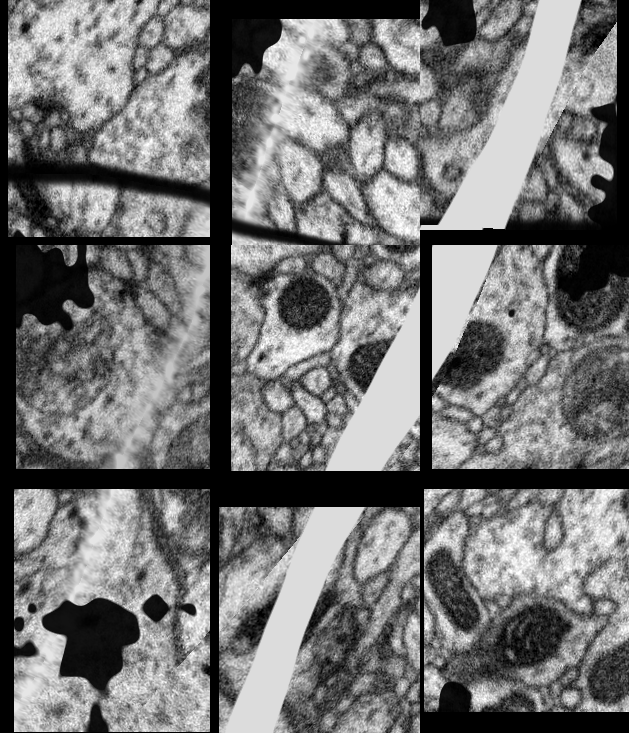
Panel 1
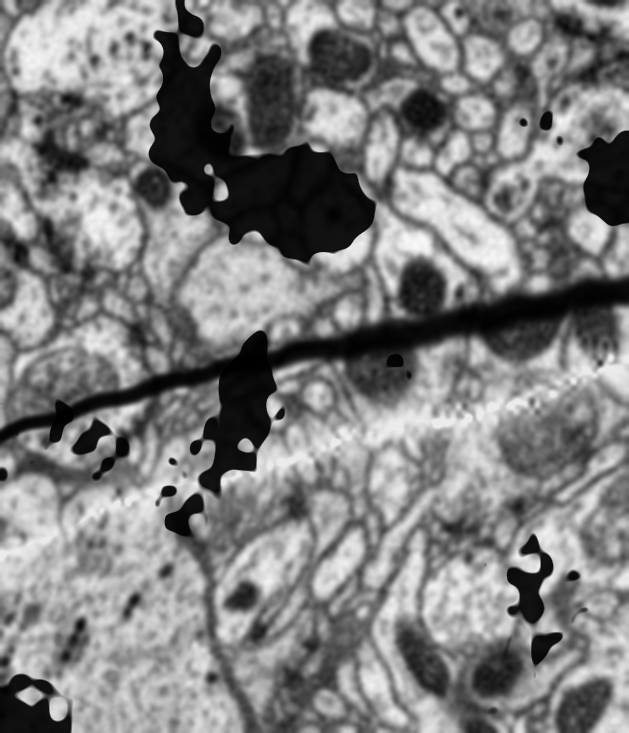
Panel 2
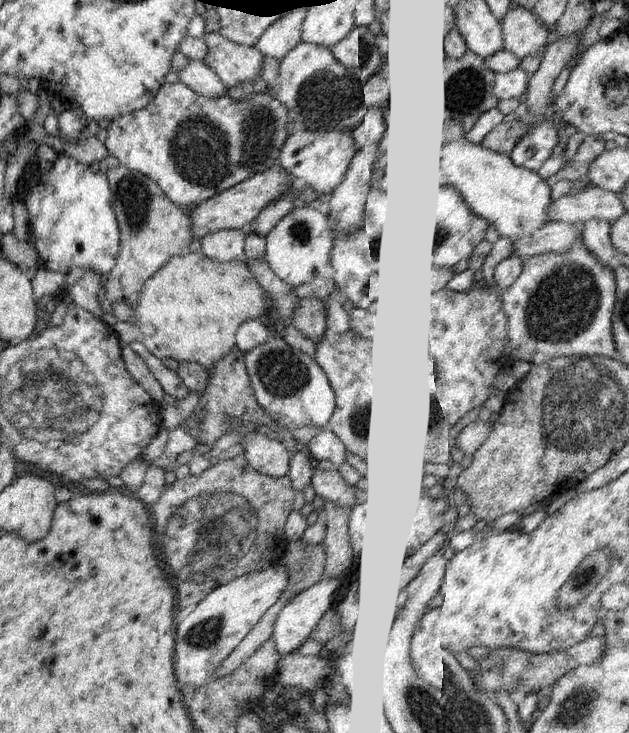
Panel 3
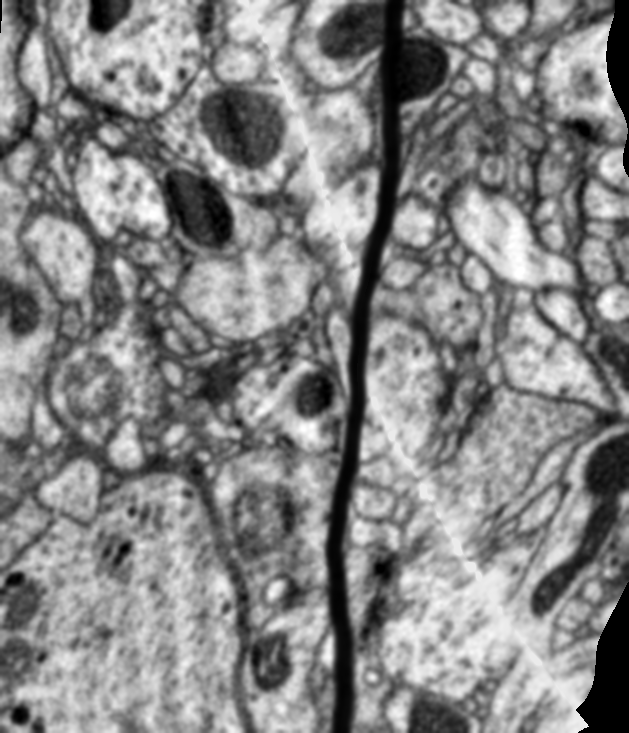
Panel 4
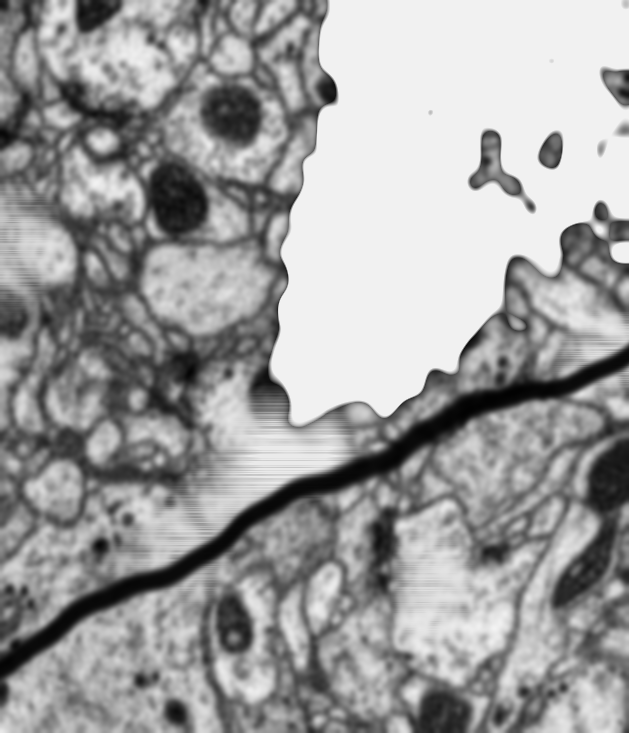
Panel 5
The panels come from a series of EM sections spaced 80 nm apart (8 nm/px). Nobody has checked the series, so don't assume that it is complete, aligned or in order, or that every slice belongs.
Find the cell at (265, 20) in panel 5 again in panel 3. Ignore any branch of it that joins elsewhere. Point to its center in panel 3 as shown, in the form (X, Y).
(279, 39)

